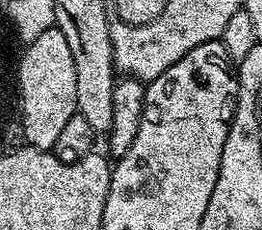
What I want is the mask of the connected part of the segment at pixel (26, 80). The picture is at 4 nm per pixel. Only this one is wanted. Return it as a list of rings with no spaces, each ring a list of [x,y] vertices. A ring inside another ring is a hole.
[[[54,26],[47,31],[47,35],[41,35],[36,44],[32,45],[32,51],[27,53],[21,67],[25,93],[25,123],[28,124],[28,137],[23,143],[30,148],[52,152],[66,122],[70,122],[70,118],[77,115],[78,93],[74,57],[70,55],[66,34],[62,34]]]

